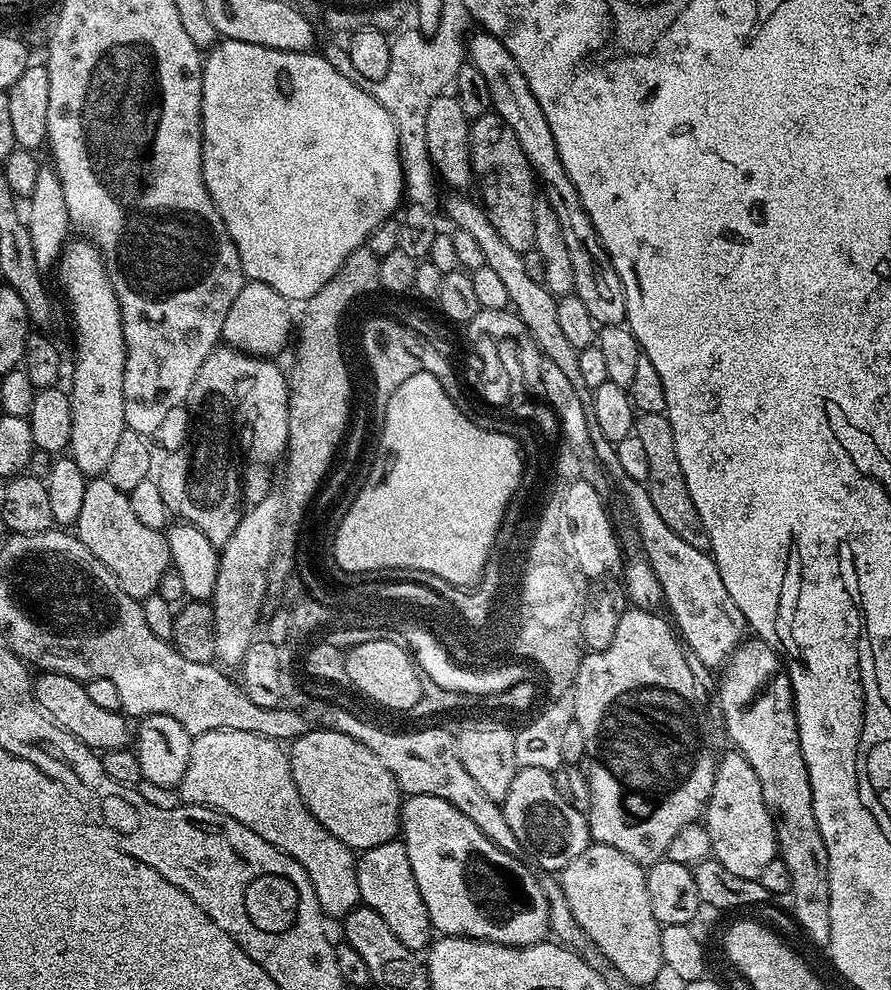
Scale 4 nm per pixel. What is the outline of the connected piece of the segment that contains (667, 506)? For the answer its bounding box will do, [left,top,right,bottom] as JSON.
[634,412,710,552]

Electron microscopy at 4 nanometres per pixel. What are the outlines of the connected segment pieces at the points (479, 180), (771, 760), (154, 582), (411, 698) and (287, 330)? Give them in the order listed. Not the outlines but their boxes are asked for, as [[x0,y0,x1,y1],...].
[[469,110,538,252],[719,639,830,946],[74,478,172,602],[345,640,421,713],[223,280,294,358]]

